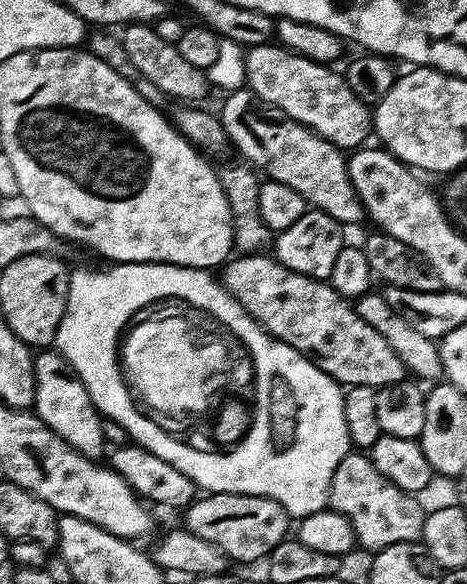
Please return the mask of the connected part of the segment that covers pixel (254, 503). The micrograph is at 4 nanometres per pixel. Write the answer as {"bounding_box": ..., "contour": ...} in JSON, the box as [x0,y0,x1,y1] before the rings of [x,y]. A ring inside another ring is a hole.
{"bounding_box":[184,493,291,563],"contour":[[[211,493],[196,498],[184,510],[184,526],[201,539],[214,543],[232,562],[253,563],[268,558],[269,553],[288,536],[291,518],[277,500],[242,493]]]}

